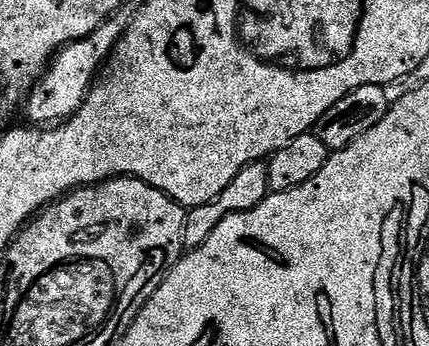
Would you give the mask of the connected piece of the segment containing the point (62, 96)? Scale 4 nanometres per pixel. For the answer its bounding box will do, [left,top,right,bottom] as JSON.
[27,18,123,126]

